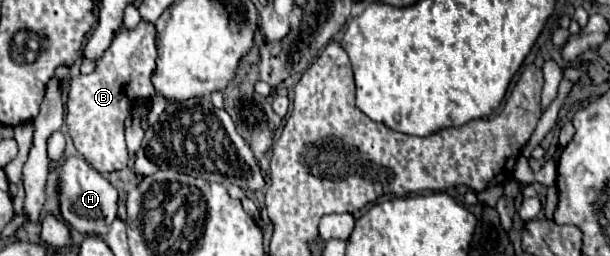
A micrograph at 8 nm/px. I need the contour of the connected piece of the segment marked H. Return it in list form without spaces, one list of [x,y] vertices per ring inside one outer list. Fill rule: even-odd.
[[[70,156],[64,158],[60,164],[58,174],[58,208],[64,222],[78,230],[84,236],[106,236],[110,224],[118,216],[118,192],[116,188],[98,172],[94,170],[84,158]]]

